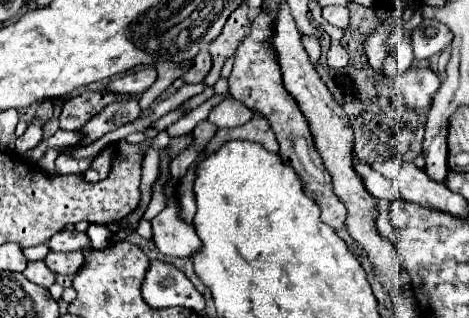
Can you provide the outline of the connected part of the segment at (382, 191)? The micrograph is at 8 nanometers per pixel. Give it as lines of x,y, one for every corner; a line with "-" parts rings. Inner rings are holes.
356,162
356,172
360,174
360,178
364,180
364,186
366,190
376,196
376,198
386,198
390,202
394,200
402,200
400,198
400,192
398,190
392,190
392,186
386,182
386,178
382,174
378,174
376,170
372,170
370,166
360,166
360,162

